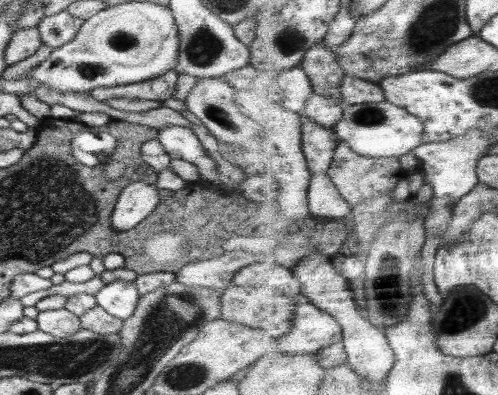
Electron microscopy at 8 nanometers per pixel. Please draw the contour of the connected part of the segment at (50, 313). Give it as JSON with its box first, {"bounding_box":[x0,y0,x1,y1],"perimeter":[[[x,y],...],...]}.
{"bounding_box":[36,310,81,338],"perimeter":[[[44,310],[36,317],[37,328],[55,338],[67,338],[81,330],[80,318],[65,310]]]}

